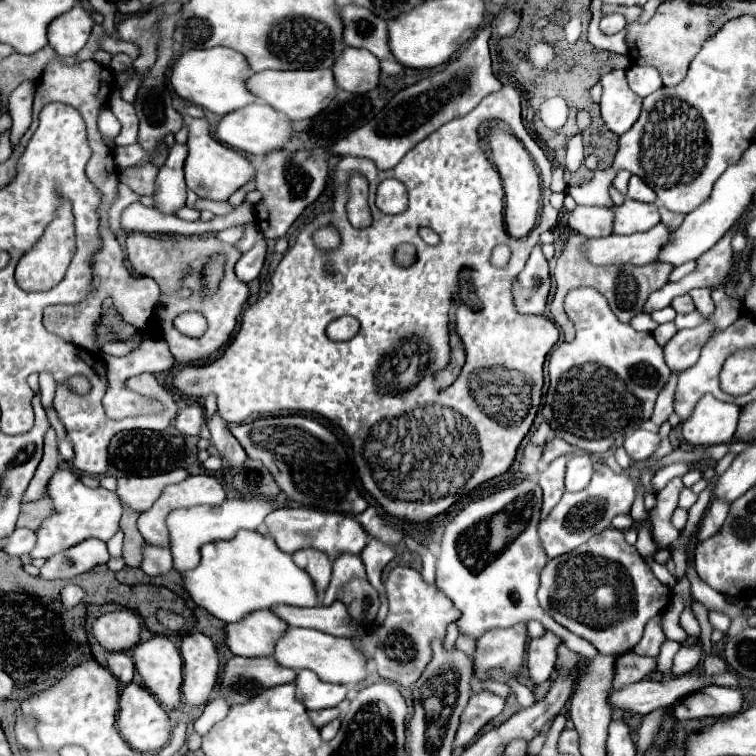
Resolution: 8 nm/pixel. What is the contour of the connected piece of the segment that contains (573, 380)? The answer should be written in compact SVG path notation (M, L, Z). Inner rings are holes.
M572 289L564 299L564 311L574 323L576 337L572 343L558 343L550 353L552 379L542 415L556 437L584 451L604 453L616 439L628 437L650 419L656 397L672 373L652 333L640 333L618 321L596 289Z

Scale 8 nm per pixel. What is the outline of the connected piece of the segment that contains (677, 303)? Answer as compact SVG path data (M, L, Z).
M680 295L672 301L672 307L676 309L676 313L690 313L694 311L694 303L690 299L690 295Z

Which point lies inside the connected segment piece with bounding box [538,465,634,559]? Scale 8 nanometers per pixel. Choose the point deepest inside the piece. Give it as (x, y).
(578, 516)

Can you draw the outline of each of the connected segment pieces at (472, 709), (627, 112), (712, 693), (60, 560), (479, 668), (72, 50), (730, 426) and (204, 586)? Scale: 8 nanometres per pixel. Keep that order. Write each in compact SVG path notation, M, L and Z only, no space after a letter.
M482 691L478 695L472 695L460 717L460 727L454 745L456 747L468 745L476 737L476 733L504 709L504 703L506 699L492 691Z
M612 69L600 79L604 91L600 99L602 119L616 135L626 133L640 117L642 99L630 91L624 69Z
M704 687L674 705L676 719L700 719L700 717L728 717L736 715L742 707L742 693L726 687Z
M86 539L66 551L60 551L46 559L40 569L42 579L72 579L90 571L96 565L102 565L110 559L106 543L100 539Z
M514 625L508 629L490 629L476 641L474 675L486 679L488 669L504 669L510 675L518 675L526 649L526 625Z
M74 5L68 13L56 17L56 21L48 25L48 45L54 47L62 57L74 57L88 41L92 25L94 21L86 9Z
M704 395L688 421L682 423L682 435L690 445L718 445L734 439L740 409L732 403Z
M240 531L230 541L206 543L200 549L200 555L202 555L202 559L200 559L198 567L180 573L184 591L198 607L206 609L210 615L214 615L216 619L220 619L224 623L240 621L244 615L248 615L256 609L268 609L274 603L296 605L296 607L316 607L318 605L318 597L316 597L314 585L312 585L312 579L308 577L308 573L298 569L288 553L280 553L278 545L270 537L264 537L256 531Z

